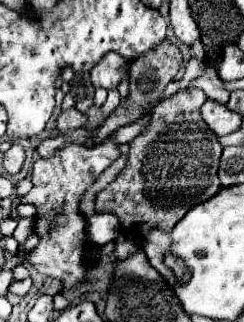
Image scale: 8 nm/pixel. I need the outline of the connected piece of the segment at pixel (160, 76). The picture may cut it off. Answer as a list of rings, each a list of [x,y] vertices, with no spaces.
[[[162,40],[156,48],[140,54],[136,60],[130,62],[130,68],[128,68],[128,76],[130,76],[130,92],[128,92],[128,96],[106,118],[104,124],[100,128],[96,128],[94,132],[92,130],[86,130],[86,128],[80,128],[80,130],[72,130],[72,132],[66,132],[66,134],[58,134],[54,138],[46,138],[36,148],[38,156],[40,158],[52,158],[52,154],[56,154],[58,150],[62,150],[66,144],[74,144],[74,142],[78,142],[78,144],[88,144],[88,142],[100,144],[106,136],[110,136],[112,132],[116,132],[120,126],[126,126],[126,124],[136,122],[142,116],[142,110],[146,110],[146,106],[150,102],[154,102],[154,98],[158,98],[158,94],[162,94],[164,88],[174,80],[180,64],[182,64],[182,54],[180,54],[178,46],[174,46],[170,40]]]

